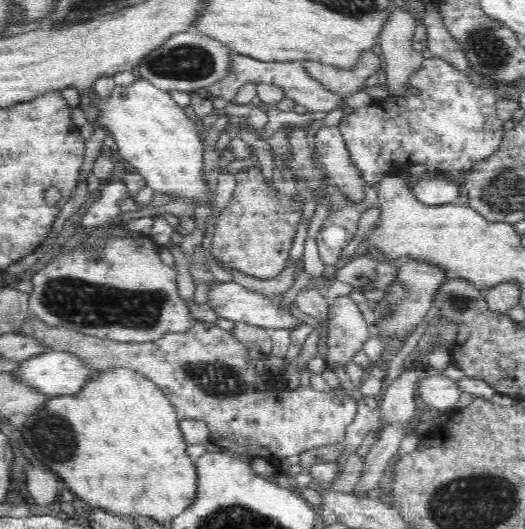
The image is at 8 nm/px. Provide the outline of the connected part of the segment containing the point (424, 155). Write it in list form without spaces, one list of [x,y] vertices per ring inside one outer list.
[[[433,55],[412,74],[410,85],[419,90],[419,95],[406,90],[400,96],[391,95],[371,105],[354,108],[337,125],[351,161],[359,167],[368,187],[414,164],[462,174],[488,158],[503,139],[505,130],[496,115],[494,104],[499,97],[494,86],[474,85],[464,72]]]

